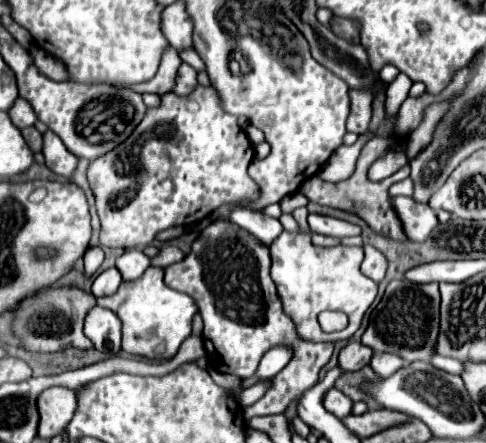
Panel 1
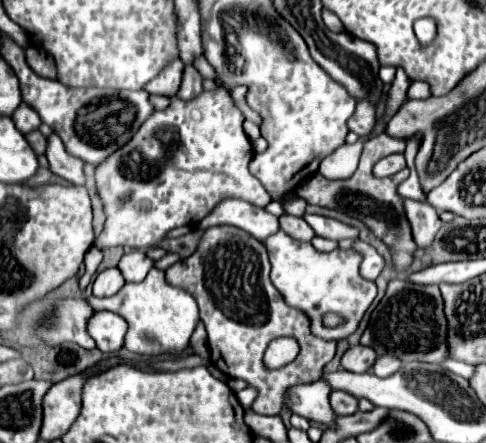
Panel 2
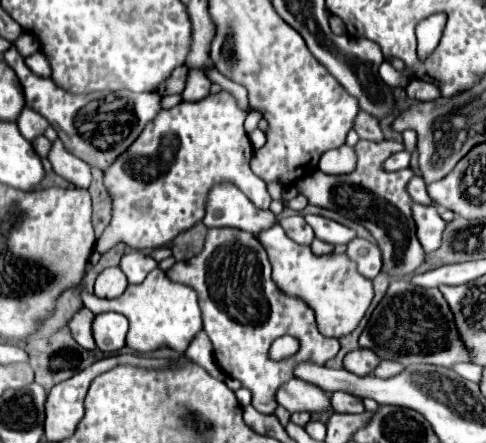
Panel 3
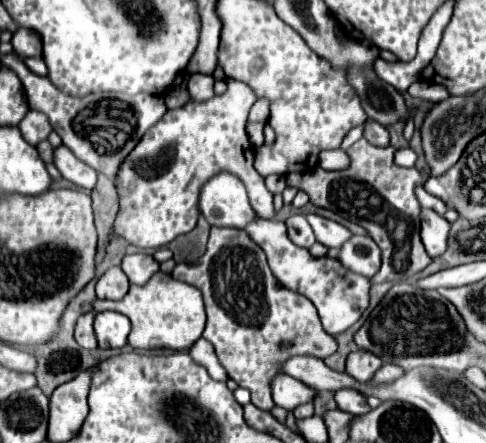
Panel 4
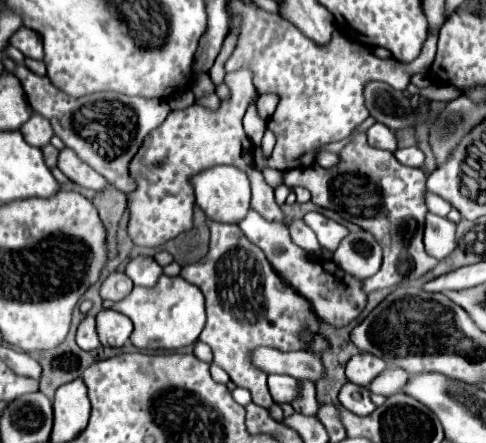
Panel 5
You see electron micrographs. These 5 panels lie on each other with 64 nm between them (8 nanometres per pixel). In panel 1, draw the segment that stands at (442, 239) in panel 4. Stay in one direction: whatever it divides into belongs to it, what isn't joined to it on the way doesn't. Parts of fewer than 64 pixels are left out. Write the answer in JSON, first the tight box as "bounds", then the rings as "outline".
{"bounds":[394,196,438,242],"outline":[[[406,196],[394,198],[396,212],[400,212],[400,220],[404,220],[404,230],[408,232],[408,238],[412,242],[424,242],[432,234],[432,230],[438,226],[436,212],[428,204],[414,202]]]}

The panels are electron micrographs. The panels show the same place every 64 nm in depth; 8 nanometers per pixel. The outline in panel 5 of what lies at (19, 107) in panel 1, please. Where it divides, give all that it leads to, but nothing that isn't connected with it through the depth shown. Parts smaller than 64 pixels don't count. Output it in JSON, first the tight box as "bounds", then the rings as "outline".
{"bounds":[20,114,54,148],"outline":[[[32,114],[32,120],[28,120],[28,124],[24,124],[24,128],[20,128],[20,132],[24,134],[24,140],[36,148],[46,146],[54,136],[50,122],[40,114]]]}

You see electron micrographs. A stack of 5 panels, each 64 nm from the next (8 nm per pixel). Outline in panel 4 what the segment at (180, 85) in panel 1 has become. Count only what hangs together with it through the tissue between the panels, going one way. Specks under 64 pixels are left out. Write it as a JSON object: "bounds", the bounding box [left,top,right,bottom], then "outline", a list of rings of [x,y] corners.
{"bounds":[188,74,214,102],"outline":[[[196,74],[196,76],[190,76],[188,78],[188,92],[192,96],[192,100],[196,102],[204,102],[204,100],[210,100],[214,96],[214,78],[204,74]]]}

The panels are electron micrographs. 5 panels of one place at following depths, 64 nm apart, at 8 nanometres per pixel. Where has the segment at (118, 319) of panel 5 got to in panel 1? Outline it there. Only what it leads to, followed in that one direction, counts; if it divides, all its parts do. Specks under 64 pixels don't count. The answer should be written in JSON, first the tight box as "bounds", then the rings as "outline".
{"bounds":[84,306,122,354],"outline":[[[94,306],[84,322],[84,334],[92,340],[94,348],[100,352],[118,354],[122,340],[122,322],[112,310]]]}

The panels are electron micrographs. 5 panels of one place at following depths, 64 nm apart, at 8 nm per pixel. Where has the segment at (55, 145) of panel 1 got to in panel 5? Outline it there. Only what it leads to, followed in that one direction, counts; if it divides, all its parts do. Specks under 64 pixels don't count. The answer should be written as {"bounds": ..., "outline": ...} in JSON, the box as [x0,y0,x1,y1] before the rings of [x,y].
{"bounds":[58,148,108,192],"outline":[[[64,148],[58,156],[58,168],[78,186],[82,188],[92,188],[96,192],[104,190],[108,186],[108,182],[104,180],[104,176],[100,176],[94,168],[90,168],[86,162],[82,162],[76,152],[72,152],[70,148]]]}

